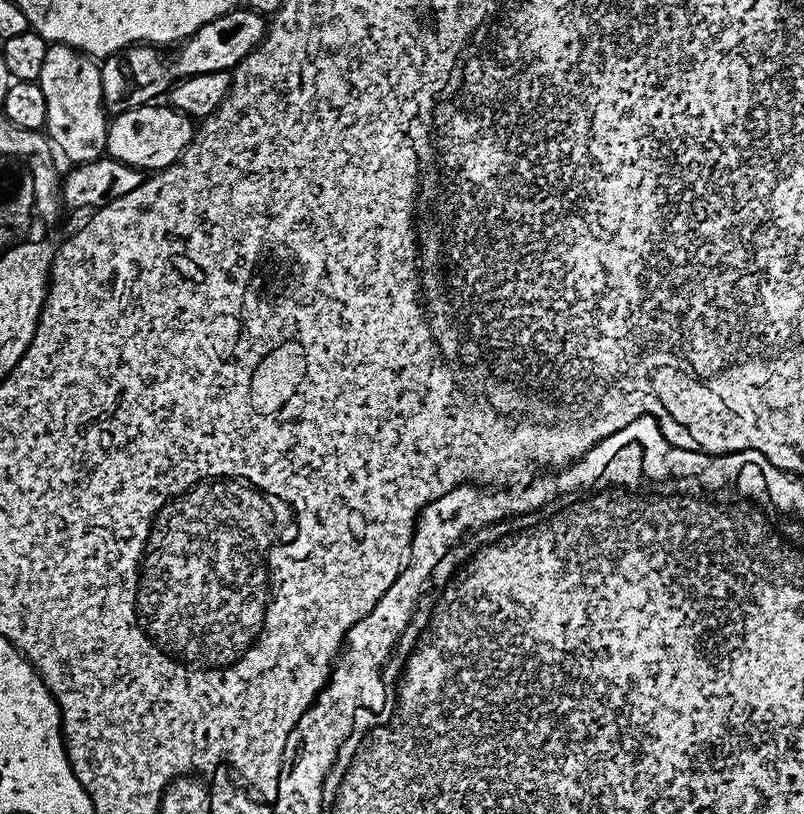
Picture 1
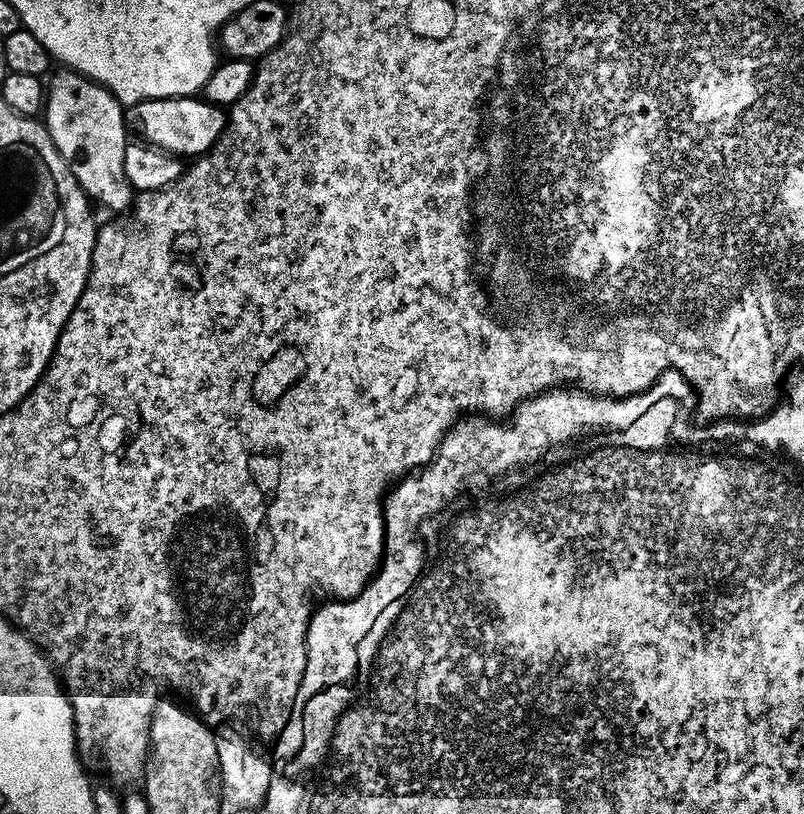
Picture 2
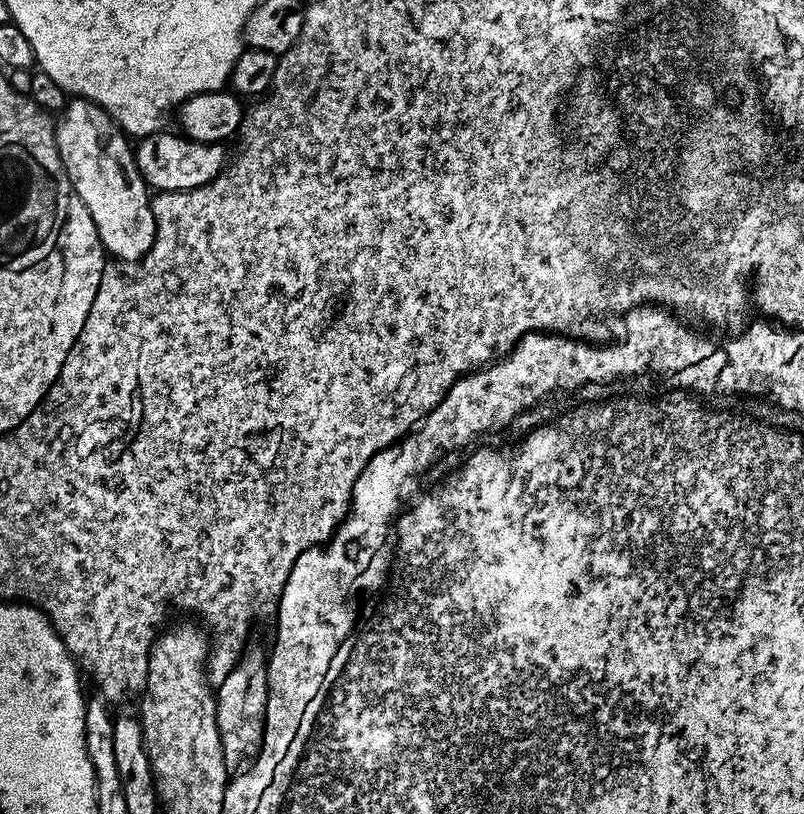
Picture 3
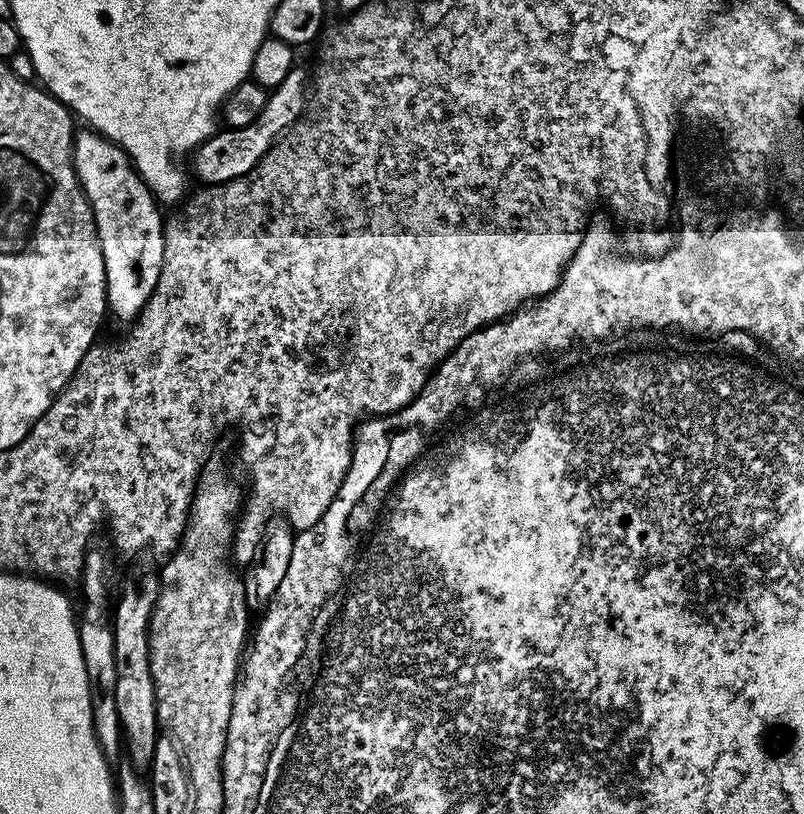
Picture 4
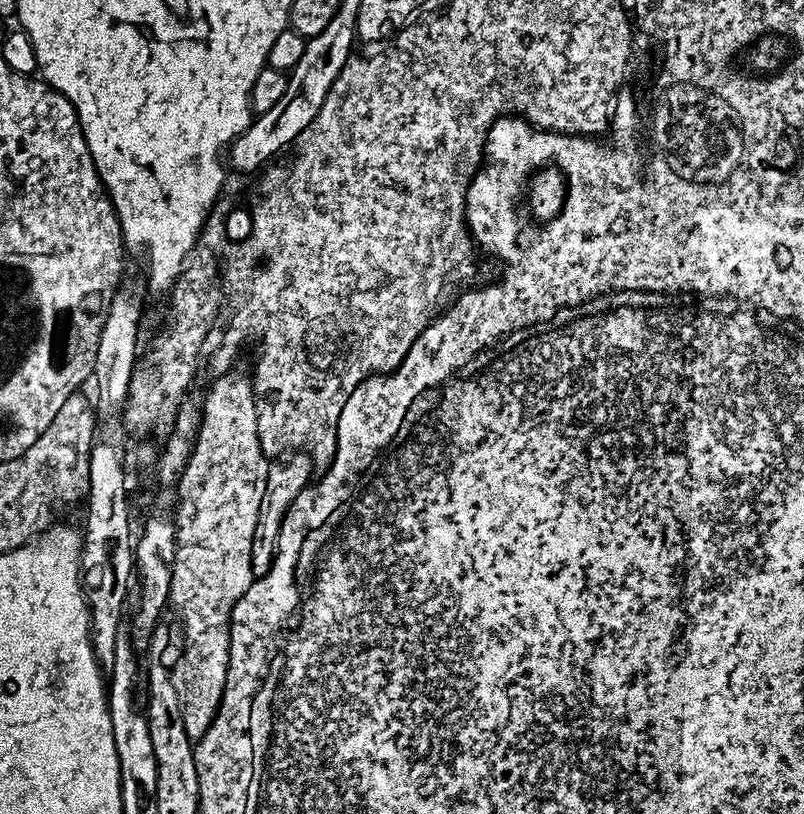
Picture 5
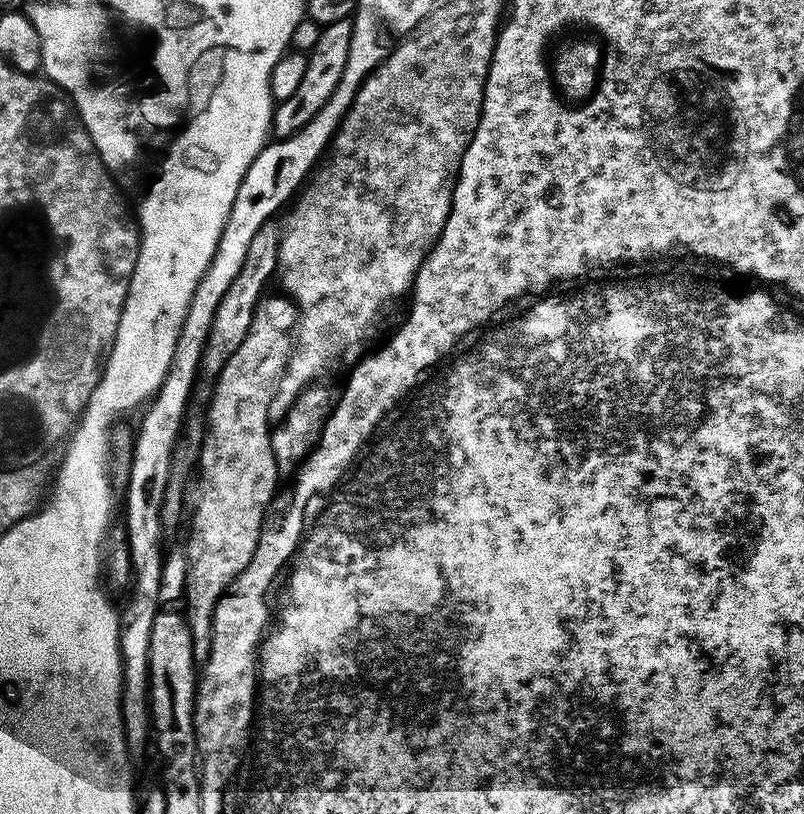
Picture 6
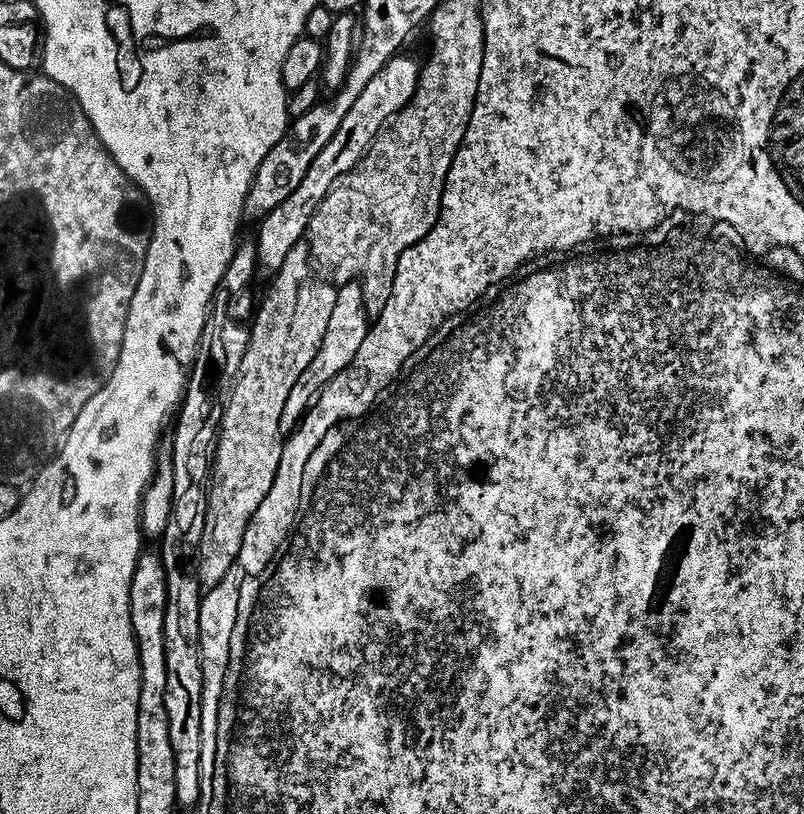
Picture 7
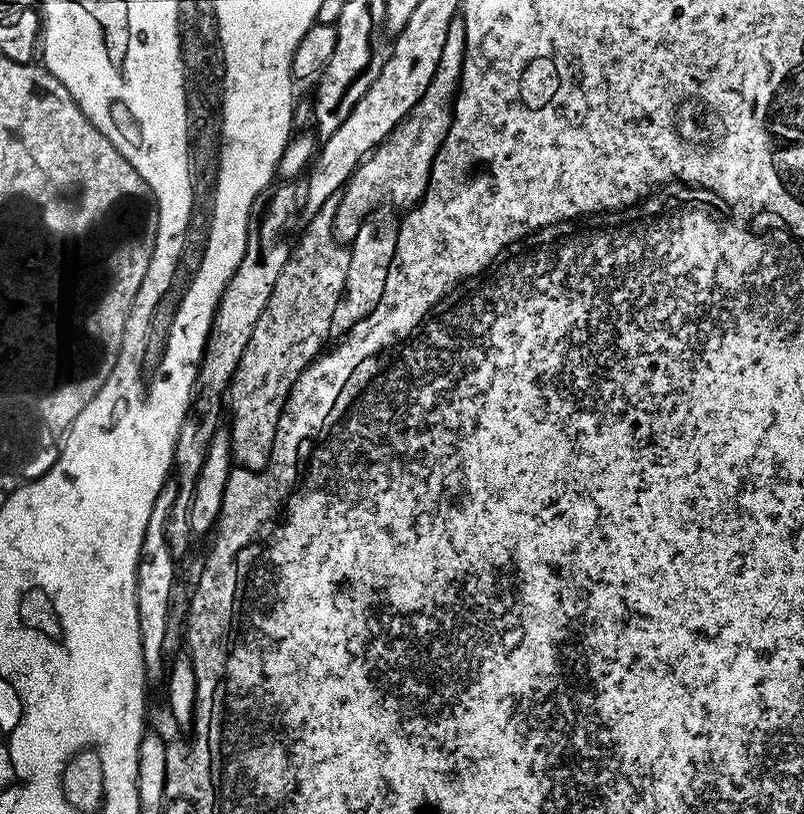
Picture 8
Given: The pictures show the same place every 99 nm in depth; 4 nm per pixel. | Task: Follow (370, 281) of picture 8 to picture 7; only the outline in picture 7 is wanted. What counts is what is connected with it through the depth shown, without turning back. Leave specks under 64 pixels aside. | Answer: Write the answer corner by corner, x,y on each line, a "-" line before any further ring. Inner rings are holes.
344,282
336,288
334,310
330,314
330,322
326,325
326,334
322,338
318,354
314,354
314,358
310,358
310,366
306,366
302,374
298,374
298,382
290,386
286,406
282,406
281,429
291,430
297,427
300,417
312,407
321,390
350,363
354,354
358,354
358,346
362,346
370,327
370,316
368,320
368,312
364,309
364,295
365,289
356,282

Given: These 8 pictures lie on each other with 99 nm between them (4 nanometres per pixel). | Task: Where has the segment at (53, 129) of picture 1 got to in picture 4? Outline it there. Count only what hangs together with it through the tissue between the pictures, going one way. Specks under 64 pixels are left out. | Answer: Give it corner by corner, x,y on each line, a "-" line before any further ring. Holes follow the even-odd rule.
83,130
84,132
77,131
72,137
72,164
76,168
76,177
80,180
80,189
84,191
84,197
87,198
88,204
92,208
92,217
96,222
96,229
98,230
98,238
102,246
102,258
106,266
106,286
108,287
108,307
107,311
112,312
120,320
135,321
139,317
140,312
146,306
146,302
150,298
150,294
154,292
160,277
160,270
162,262
164,261
164,225
166,223
165,217
160,217
162,211
161,205
158,203
151,190
146,186
146,182
136,173
136,168
132,164
131,158
127,156
124,149
112,140
107,140
100,132
91,130

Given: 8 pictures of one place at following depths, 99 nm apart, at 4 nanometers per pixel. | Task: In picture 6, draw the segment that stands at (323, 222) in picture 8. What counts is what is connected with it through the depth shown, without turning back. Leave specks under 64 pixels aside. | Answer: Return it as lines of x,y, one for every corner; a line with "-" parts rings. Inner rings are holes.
265,295
256,308
242,346
230,354
230,362
221,370
212,392
212,405
206,415
206,431
198,451
198,472
200,468
200,493
196,496
196,509
192,512
192,529
188,532
188,587
186,589
186,615
192,631
194,654
207,657
212,651
212,619
221,596
240,577
242,570
254,558
254,550
260,541
268,503
276,492
276,459
272,449
272,428
270,427
270,402
276,392
280,376
286,372
288,359
294,356
294,329
298,309
287,295

